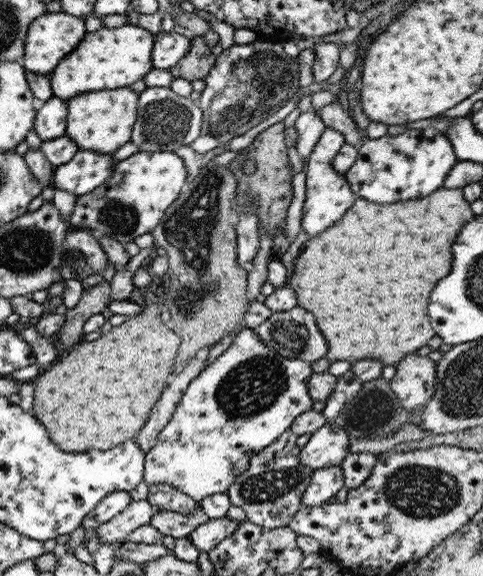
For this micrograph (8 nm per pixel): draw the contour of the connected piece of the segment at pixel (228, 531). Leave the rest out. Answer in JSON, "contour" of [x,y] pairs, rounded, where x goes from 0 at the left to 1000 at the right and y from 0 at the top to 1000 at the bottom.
{"contour":[[[468,896],[433,901],[424,910],[414,910],[395,927],[389,927],[389,934],[412,958],[433,958],[445,951],[453,939],[478,931],[501,906],[478,905]]]}

